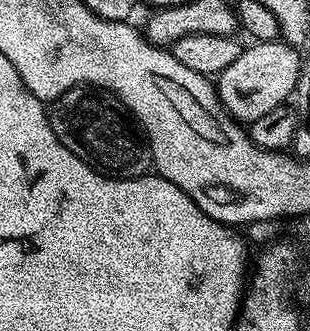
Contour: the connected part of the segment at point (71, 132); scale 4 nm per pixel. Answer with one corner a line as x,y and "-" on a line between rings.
75,85
49,106
48,116
56,139
103,177
144,177
152,169
152,149
140,136
136,122
120,99
105,89

